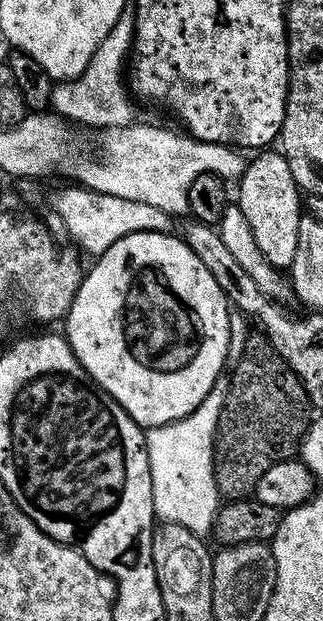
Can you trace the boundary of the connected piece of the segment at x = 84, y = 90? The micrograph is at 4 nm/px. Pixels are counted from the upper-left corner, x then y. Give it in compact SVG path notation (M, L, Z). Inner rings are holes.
M124 16L114 24L110 34L102 39L101 45L94 51L88 66L78 79L75 81L62 81L52 87L49 101L52 111L68 121L75 120L81 124L91 126L93 130L128 126L134 116L129 100L130 95L124 82L125 58L127 56L128 59L133 43L134 19ZM122 78L123 83L121 82Z

